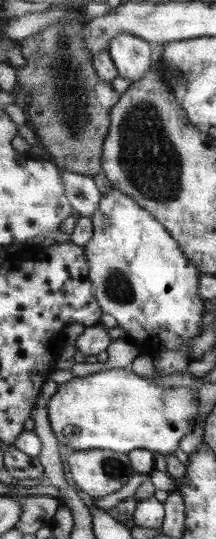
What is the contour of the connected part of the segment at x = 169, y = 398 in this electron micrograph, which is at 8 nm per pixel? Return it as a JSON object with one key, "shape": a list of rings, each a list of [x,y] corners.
{"shape":[[[112,368],[103,370],[103,372],[95,372],[95,374],[89,374],[89,376],[83,376],[83,378],[73,378],[69,383],[61,384],[58,386],[57,393],[49,400],[47,410],[49,422],[53,433],[57,437],[57,440],[66,446],[70,446],[72,449],[77,450],[107,450],[127,455],[129,452],[139,449],[150,451],[151,453],[159,453],[164,457],[175,453],[179,448],[180,440],[183,439],[186,434],[193,431],[195,418],[199,414],[199,398],[197,388],[166,388],[158,382],[149,382],[145,380],[145,377],[138,376],[135,372],[132,372],[131,368]]]}

